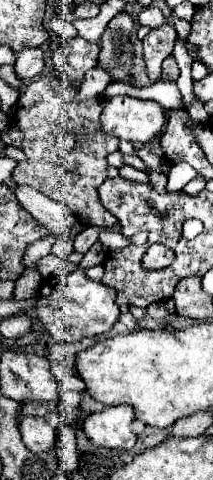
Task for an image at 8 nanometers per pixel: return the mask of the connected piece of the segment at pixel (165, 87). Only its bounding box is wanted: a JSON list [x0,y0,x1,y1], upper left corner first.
[104,80,182,110]

